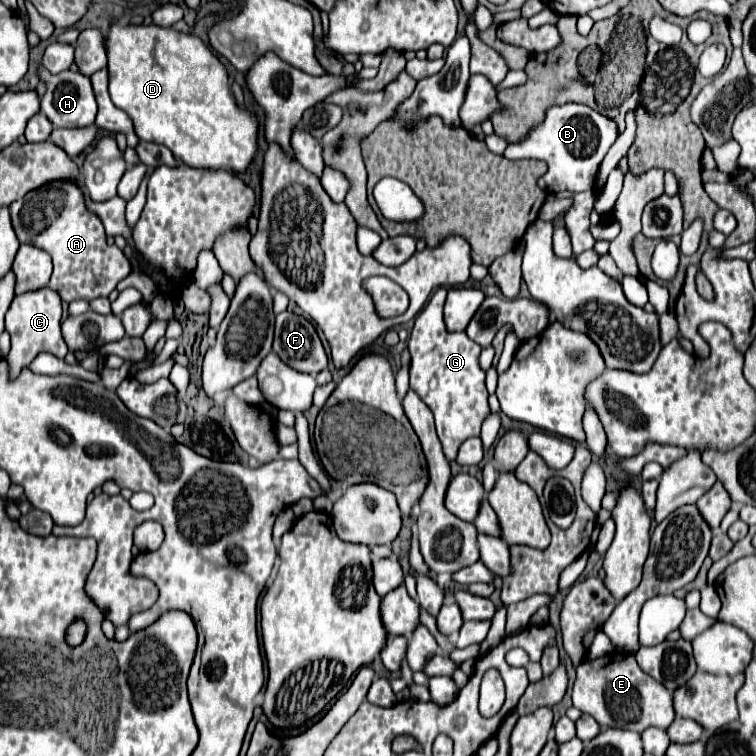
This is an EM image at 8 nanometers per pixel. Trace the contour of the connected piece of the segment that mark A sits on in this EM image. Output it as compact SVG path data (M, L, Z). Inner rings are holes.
M54 181L46 183L26 197L14 201L12 223L24 225L24 243L32 243L46 249L54 263L50 287L70 303L74 299L96 299L108 297L116 283L130 273L130 261L118 247L106 245L106 233L102 221L86 207L84 191L76 181ZM40 195L44 195L40 203Z

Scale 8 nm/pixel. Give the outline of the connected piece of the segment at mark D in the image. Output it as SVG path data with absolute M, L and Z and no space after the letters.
M112 23L106 33L106 49L110 97L114 105L130 115L138 139L166 145L176 161L192 169L226 169L242 173L252 165L258 153L258 115L236 103L226 67L200 37L158 25L120 27Z

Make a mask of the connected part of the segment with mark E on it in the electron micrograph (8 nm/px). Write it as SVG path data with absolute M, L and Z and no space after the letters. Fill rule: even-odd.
M612 651L598 659L586 659L576 669L572 701L576 709L592 715L602 729L618 727L642 733L648 727L668 729L676 719L672 693L638 667L634 653Z

